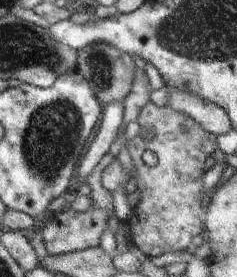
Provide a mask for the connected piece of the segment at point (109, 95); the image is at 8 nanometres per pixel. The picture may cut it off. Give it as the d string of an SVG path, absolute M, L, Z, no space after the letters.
M94 43L76 50L78 70L103 106L112 101L124 102L132 90L135 62L128 53L108 43Z

